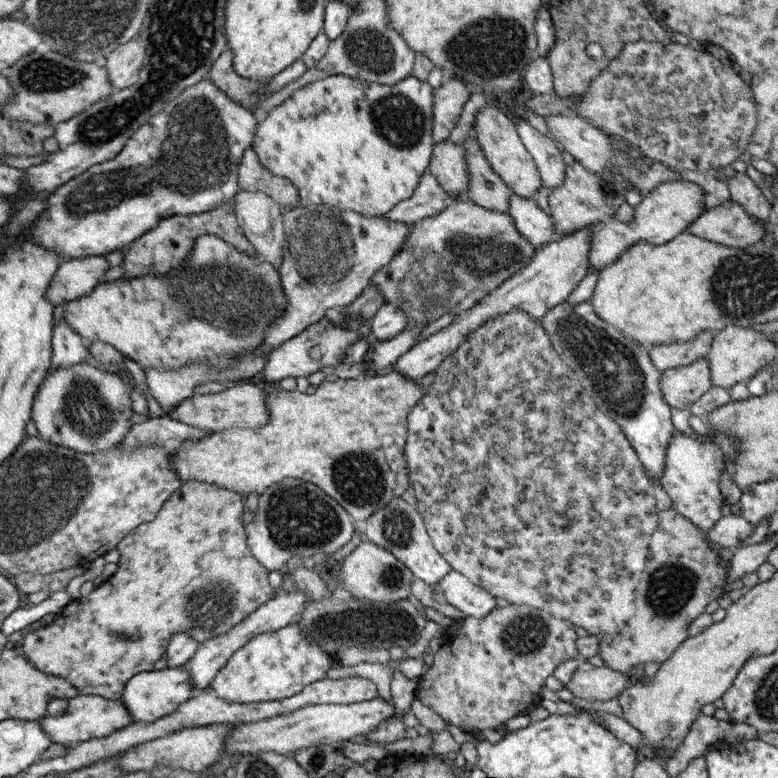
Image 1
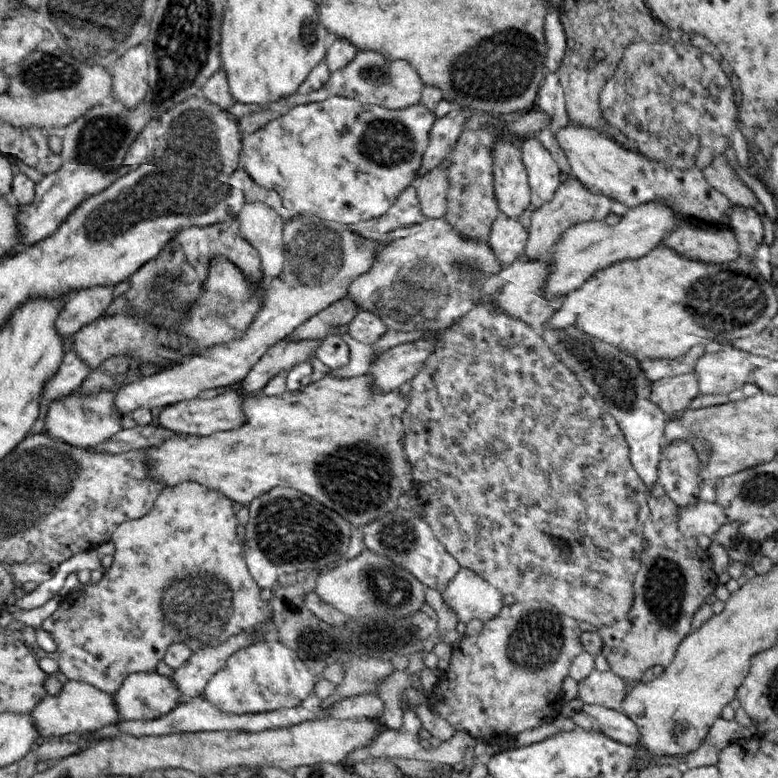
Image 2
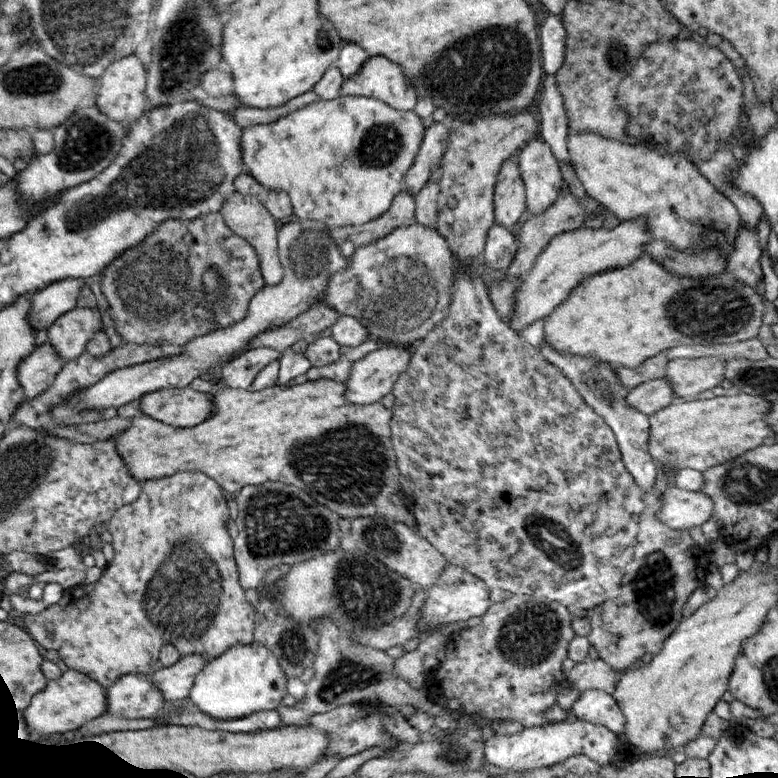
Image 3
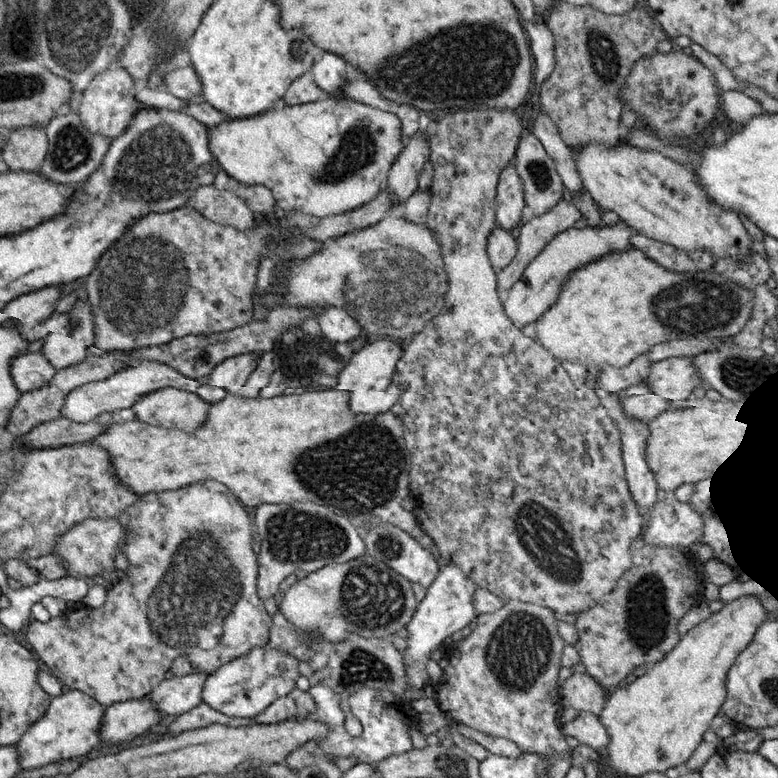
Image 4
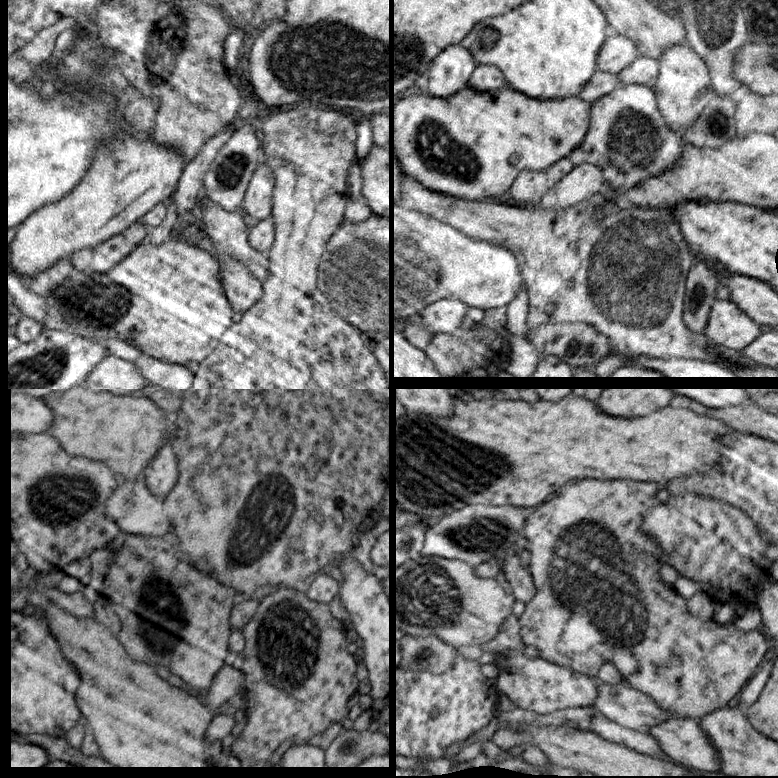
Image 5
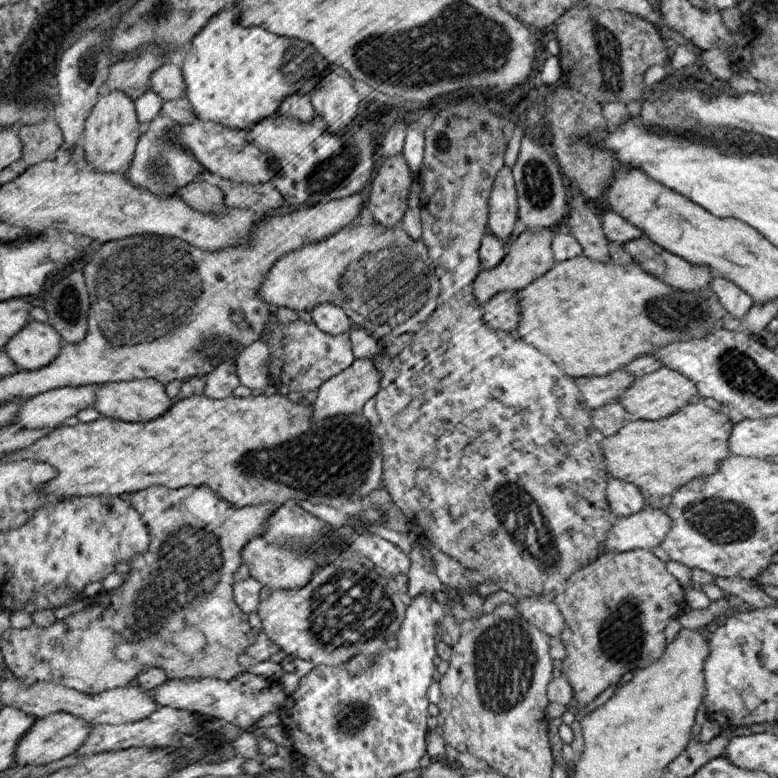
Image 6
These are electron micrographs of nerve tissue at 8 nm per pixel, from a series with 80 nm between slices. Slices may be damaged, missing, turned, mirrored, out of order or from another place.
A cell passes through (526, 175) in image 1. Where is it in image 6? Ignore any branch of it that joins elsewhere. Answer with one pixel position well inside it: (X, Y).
(502, 208)

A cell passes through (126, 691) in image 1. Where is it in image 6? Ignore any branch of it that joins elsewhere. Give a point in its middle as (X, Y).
(58, 735)

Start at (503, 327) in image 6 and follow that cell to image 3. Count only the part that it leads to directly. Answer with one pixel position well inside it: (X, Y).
(571, 257)

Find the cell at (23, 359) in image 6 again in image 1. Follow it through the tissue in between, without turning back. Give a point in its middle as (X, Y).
(214, 312)

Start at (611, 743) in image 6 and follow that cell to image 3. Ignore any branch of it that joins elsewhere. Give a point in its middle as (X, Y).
(662, 706)

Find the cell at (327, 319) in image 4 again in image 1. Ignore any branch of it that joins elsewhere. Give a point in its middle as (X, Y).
(387, 323)

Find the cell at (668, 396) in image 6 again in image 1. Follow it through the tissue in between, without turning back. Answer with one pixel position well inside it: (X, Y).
(737, 354)

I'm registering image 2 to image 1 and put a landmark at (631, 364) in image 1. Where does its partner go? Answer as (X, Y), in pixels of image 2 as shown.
(630, 371)

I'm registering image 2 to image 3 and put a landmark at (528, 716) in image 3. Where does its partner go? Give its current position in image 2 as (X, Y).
(528, 737)

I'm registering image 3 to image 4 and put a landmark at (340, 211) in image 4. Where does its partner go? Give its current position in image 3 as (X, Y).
(350, 219)

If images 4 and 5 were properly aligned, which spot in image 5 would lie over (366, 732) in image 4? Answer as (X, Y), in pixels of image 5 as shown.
(419, 719)

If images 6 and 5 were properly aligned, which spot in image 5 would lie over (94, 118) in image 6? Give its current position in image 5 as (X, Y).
(708, 84)

